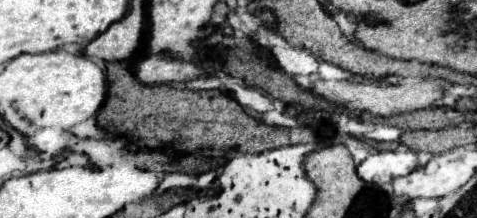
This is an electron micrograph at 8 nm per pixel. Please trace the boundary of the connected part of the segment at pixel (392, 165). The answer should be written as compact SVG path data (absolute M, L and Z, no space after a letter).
M399 145L395 151L379 151L357 163L357 175L367 185L375 185L392 196L393 179L411 173L415 167L417 167L415 151L407 149L405 145Z

